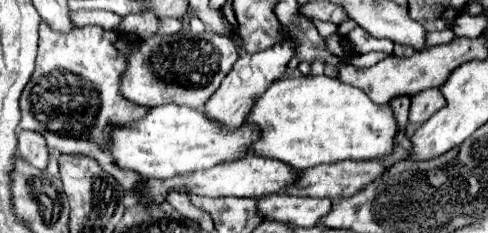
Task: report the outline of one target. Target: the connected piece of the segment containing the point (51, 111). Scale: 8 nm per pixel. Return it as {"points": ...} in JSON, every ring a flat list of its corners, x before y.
{"points":[[42,22,36,70,20,98,20,128,52,132,64,140,76,140,78,134,78,140,82,140,82,156,96,158,96,162,100,162,108,172,118,174,118,182,124,188,132,190,132,186,142,178,136,172,114,166,110,154,104,148,106,124,128,126,148,112,144,106,128,102,118,92,118,82,126,68,126,52,128,42,118,32,110,32,100,26,84,26,68,34,60,34,52,32,52,28]]}

